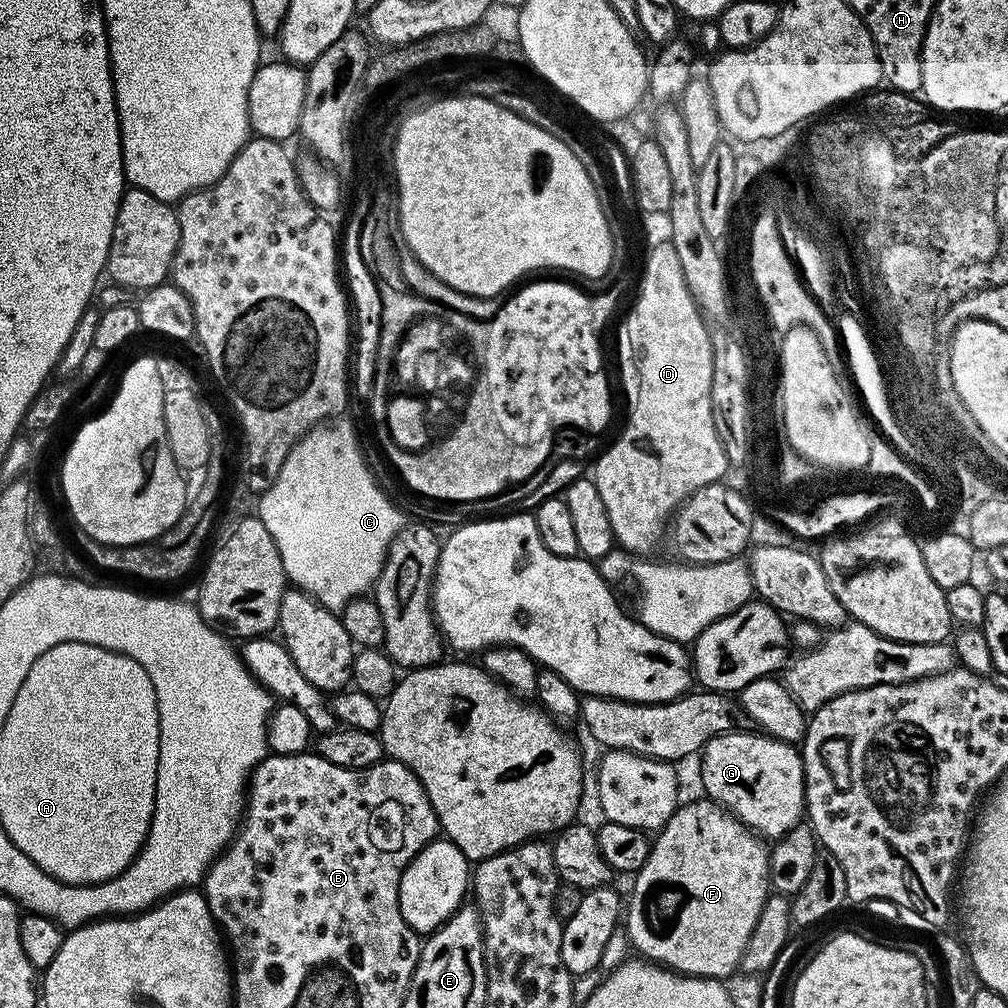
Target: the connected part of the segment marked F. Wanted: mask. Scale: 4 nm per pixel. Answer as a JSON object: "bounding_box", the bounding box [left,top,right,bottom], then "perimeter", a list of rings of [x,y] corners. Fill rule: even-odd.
{"bounding_box":[626,798,770,978],"perimeter":[[[699,798],[700,800],[692,800],[681,803],[677,807],[668,823],[659,829],[658,835],[655,837],[652,845],[652,853],[648,855],[646,866],[642,866],[635,873],[636,885],[632,888],[632,901],[626,904],[626,920],[628,916],[628,937],[627,943],[633,949],[636,948],[641,957],[646,960],[653,961],[665,968],[671,968],[674,972],[679,972],[686,976],[707,976],[709,978],[725,978],[732,971],[740,968],[740,959],[744,953],[746,942],[750,942],[750,934],[754,934],[754,926],[758,926],[758,914],[762,914],[762,908],[770,895],[768,861],[769,849],[764,849],[765,841],[761,839],[757,833],[751,828],[736,819],[726,808],[720,807],[714,800],[707,798]]]}

